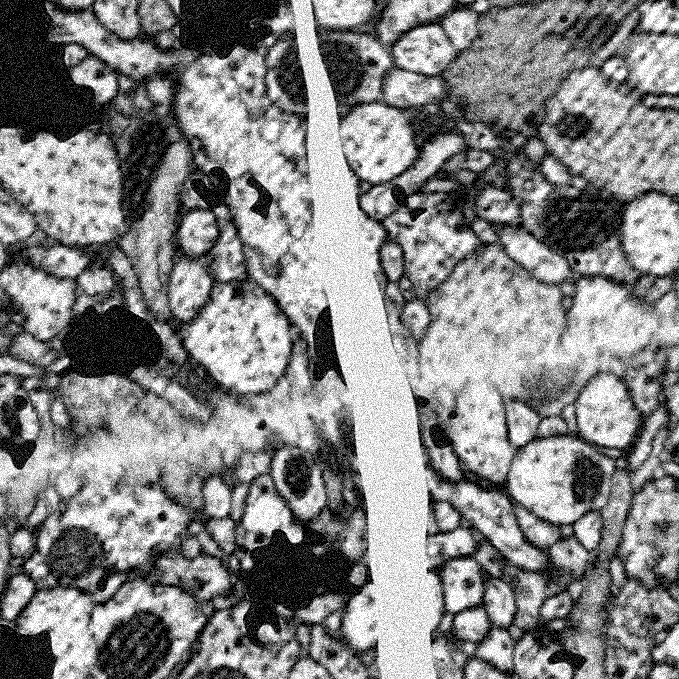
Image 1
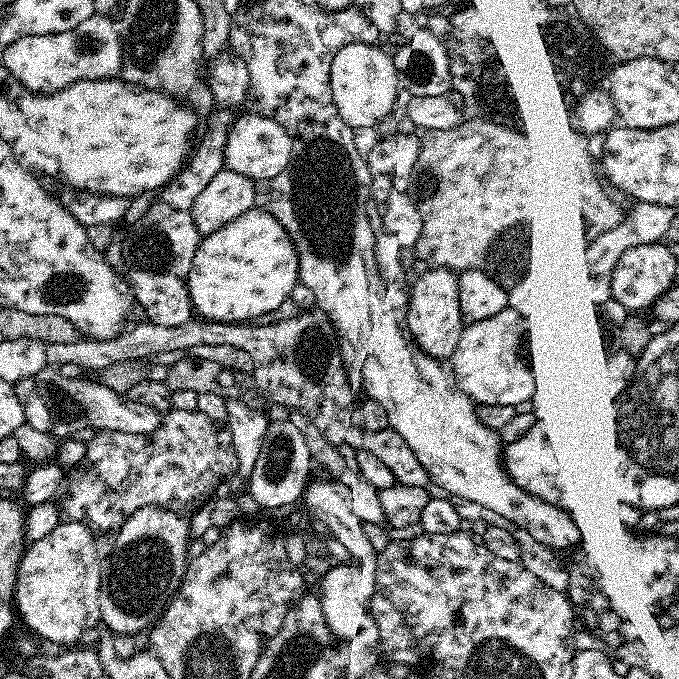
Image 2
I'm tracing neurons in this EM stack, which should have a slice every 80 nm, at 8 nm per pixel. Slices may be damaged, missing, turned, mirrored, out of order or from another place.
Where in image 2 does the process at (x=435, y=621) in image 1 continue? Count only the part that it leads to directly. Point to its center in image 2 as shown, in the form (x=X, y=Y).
(x=348, y=596)

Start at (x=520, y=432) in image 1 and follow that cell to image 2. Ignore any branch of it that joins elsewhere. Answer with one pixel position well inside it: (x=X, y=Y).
(x=480, y=300)

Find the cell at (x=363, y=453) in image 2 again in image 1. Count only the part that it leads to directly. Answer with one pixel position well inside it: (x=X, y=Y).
(x=464, y=579)

